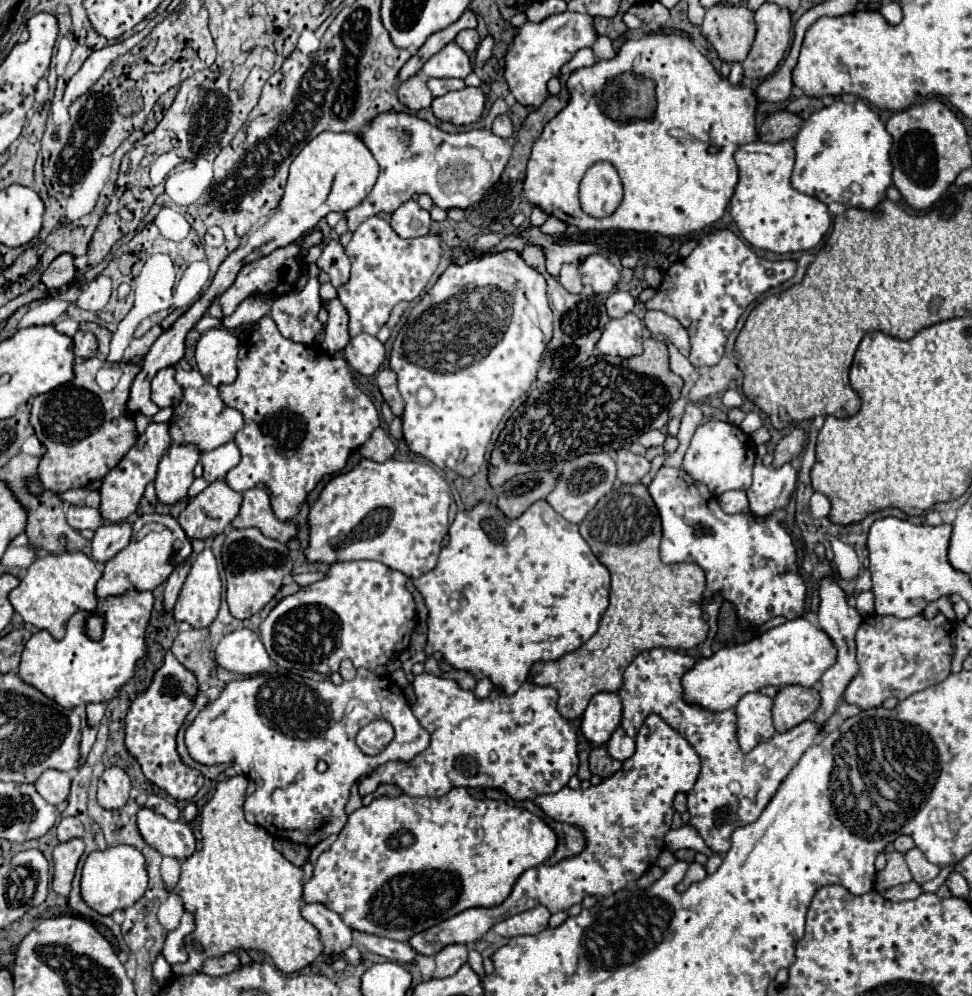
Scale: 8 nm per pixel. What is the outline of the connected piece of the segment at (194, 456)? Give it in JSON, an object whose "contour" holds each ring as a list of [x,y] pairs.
{"contour":[[[173,444],[159,462],[159,472],[155,478],[155,492],[161,504],[177,504],[187,496],[193,482],[193,468],[199,460],[199,450],[191,444]]]}

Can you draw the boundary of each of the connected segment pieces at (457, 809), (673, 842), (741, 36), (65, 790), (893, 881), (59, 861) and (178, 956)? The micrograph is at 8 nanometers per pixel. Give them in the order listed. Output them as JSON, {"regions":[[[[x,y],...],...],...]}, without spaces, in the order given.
{"regions":[[[[451,788],[445,796],[441,798],[413,798],[413,796],[407,796],[407,794],[401,794],[397,798],[389,798],[389,796],[381,796],[381,798],[375,798],[369,806],[361,806],[359,810],[355,810],[349,820],[347,820],[347,826],[341,830],[339,838],[329,846],[329,850],[325,850],[317,864],[313,866],[313,876],[311,880],[305,882],[305,890],[303,890],[303,902],[311,904],[311,902],[319,902],[323,904],[325,908],[337,912],[341,916],[341,920],[357,930],[357,932],[369,932],[369,934],[375,934],[375,936],[383,936],[383,938],[389,938],[389,940],[397,940],[397,942],[407,942],[413,934],[417,932],[423,932],[427,928],[431,928],[433,924],[439,924],[463,910],[469,910],[469,908],[493,908],[497,904],[501,904],[513,890],[513,884],[515,880],[529,868],[533,866],[539,866],[543,864],[557,848],[557,836],[555,832],[541,820],[537,818],[535,814],[523,810],[523,808],[517,808],[517,806],[509,806],[507,802],[503,800],[489,800],[489,798],[483,798],[483,800],[477,800],[473,796],[469,796],[469,792],[465,792],[465,788]]],[[[685,824],[677,830],[669,830],[667,836],[665,836],[665,846],[667,850],[671,852],[677,852],[679,848],[693,848],[695,852],[703,852],[705,856],[713,856],[715,852],[703,842],[703,838],[699,836],[699,832],[691,826],[691,824]]],[[[717,4],[707,10],[705,20],[701,24],[701,34],[713,44],[717,50],[719,58],[723,62],[743,62],[745,56],[749,54],[749,48],[755,38],[755,20],[753,12],[747,6],[727,6],[727,4]]],[[[49,770],[39,776],[35,782],[37,792],[53,806],[61,804],[69,796],[69,786],[71,786],[71,774],[59,772],[59,770]]],[[[891,850],[891,852],[885,852],[885,856],[887,856],[887,866],[881,872],[877,872],[877,880],[875,880],[877,892],[887,890],[887,888],[897,886],[897,884],[907,884],[913,880],[901,852]]],[[[77,838],[77,840],[67,840],[65,844],[57,844],[53,848],[53,866],[55,866],[55,872],[53,872],[53,890],[61,896],[67,896],[69,890],[71,890],[71,880],[75,876],[75,868],[77,868],[77,862],[83,854],[83,840]]],[[[185,912],[183,918],[181,918],[181,924],[167,934],[167,940],[165,940],[165,946],[163,946],[163,956],[169,964],[179,964],[179,962],[187,960],[187,950],[185,950],[183,940],[185,940],[187,934],[193,932],[193,928],[195,928],[193,914]]]]}

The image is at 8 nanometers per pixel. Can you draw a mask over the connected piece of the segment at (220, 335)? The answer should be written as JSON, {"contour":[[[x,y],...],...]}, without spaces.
{"contour":[[[225,328],[205,332],[195,350],[195,360],[201,376],[213,384],[231,384],[237,378],[237,346],[239,340]]]}

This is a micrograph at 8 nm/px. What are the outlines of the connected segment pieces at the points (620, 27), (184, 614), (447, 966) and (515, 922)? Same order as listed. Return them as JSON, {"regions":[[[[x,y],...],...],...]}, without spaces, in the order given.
{"regions":[[[[615,16],[615,18],[599,18],[597,34],[605,34],[605,36],[609,36],[611,40],[615,40],[615,38],[619,38],[625,30],[627,30],[627,26],[625,26],[625,22],[621,20],[621,16]]],[[[205,548],[191,564],[189,576],[173,608],[175,620],[189,622],[193,628],[207,628],[219,612],[221,590],[217,560],[211,548]]],[[[451,944],[451,946],[445,946],[441,952],[435,954],[435,964],[437,964],[437,970],[435,970],[435,978],[447,978],[447,976],[453,976],[465,962],[467,962],[467,946],[465,944]]],[[[537,906],[533,910],[527,910],[527,912],[501,920],[499,924],[493,926],[493,930],[505,938],[521,936],[521,934],[537,934],[547,928],[549,916],[551,916],[551,912],[545,906]]]]}

